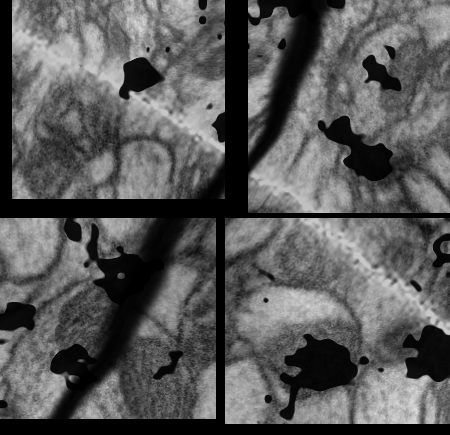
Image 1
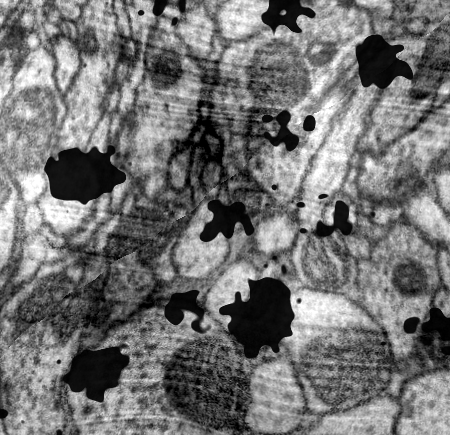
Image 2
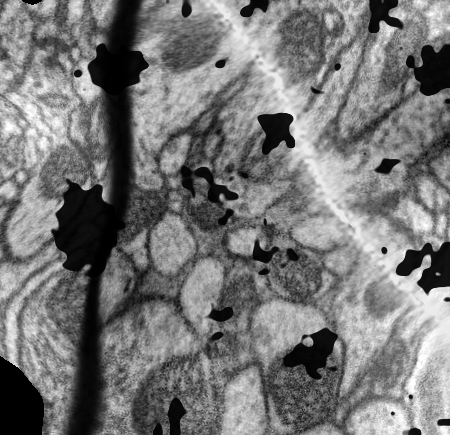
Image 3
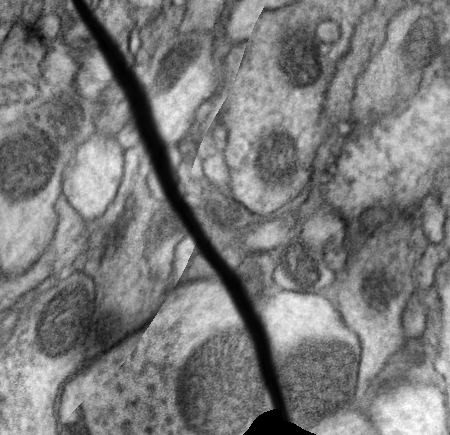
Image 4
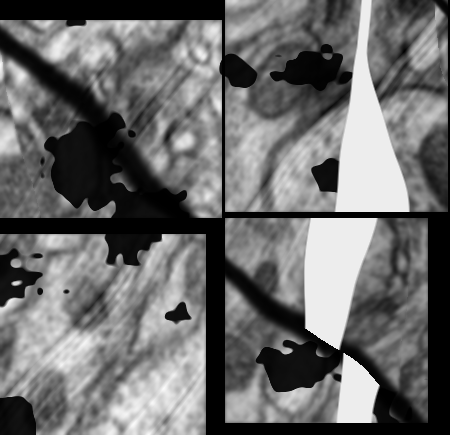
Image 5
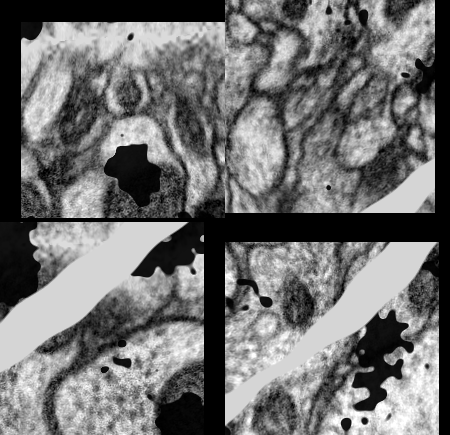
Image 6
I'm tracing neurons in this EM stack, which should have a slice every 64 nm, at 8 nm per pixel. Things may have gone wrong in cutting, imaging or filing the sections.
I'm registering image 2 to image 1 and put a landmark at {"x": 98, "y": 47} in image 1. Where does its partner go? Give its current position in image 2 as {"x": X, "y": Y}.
{"x": 68, "y": 59}

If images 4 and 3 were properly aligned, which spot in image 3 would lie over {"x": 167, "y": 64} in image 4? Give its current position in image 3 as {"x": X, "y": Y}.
{"x": 200, "y": 36}

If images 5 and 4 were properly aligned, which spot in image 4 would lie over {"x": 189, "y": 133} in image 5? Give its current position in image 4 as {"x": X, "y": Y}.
{"x": 419, "y": 319}

